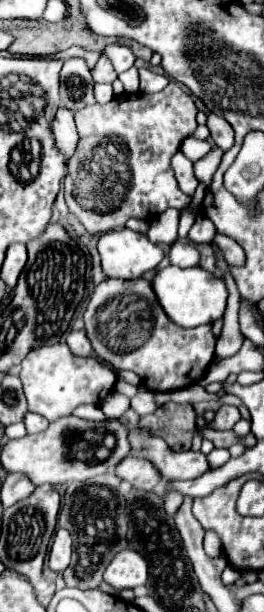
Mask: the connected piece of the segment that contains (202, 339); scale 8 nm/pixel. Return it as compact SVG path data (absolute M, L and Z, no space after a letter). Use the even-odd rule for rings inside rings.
M147 279L101 281L85 311L85 333L99 357L117 369L137 373L143 379L145 389L153 393L175 391L199 383L215 357L215 335L211 325L193 329L173 325Z

